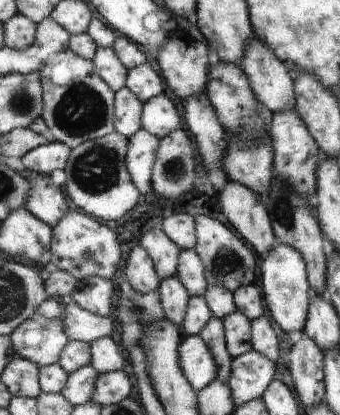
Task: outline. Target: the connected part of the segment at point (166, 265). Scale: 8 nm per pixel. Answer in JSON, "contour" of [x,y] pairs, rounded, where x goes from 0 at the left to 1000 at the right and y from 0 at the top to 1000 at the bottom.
{"contour":[[[444,549],[415,569],[409,586],[409,595],[421,598],[450,627],[471,675],[521,660],[532,598],[494,571],[485,557],[474,549]]]}

